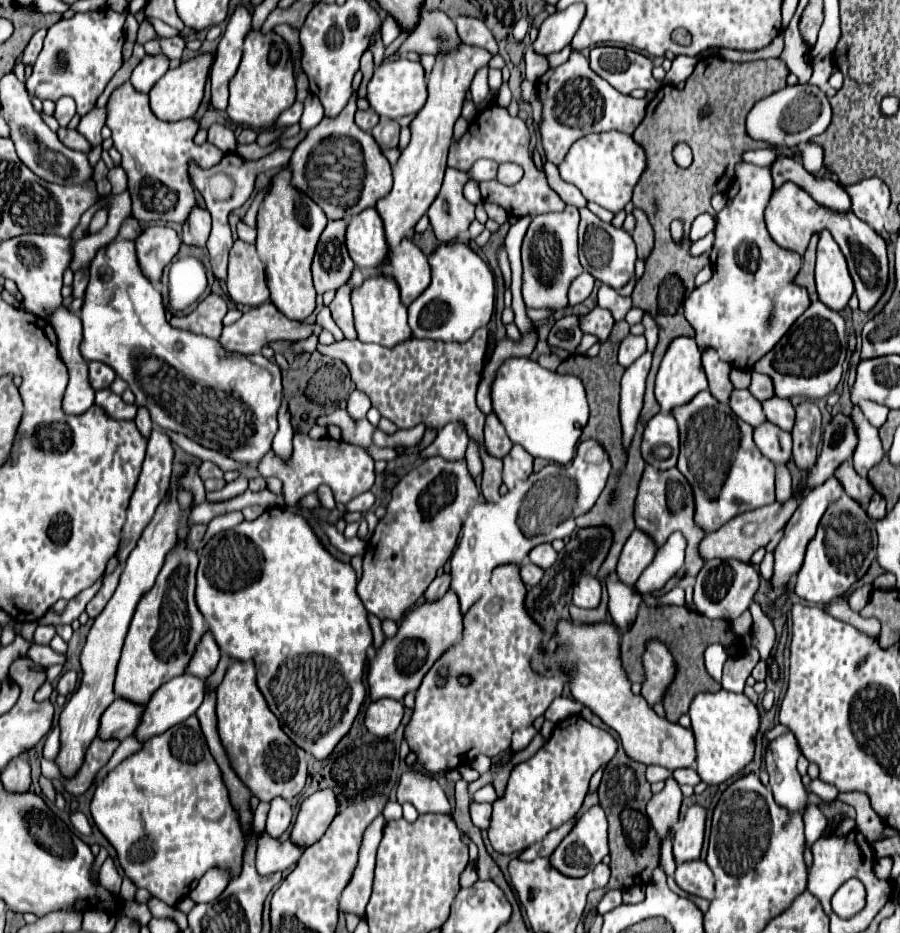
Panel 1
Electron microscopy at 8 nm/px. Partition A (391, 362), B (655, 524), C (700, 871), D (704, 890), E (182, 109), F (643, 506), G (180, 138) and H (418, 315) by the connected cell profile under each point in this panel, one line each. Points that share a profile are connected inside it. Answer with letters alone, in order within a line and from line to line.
A
B F
C D
E
G
H

